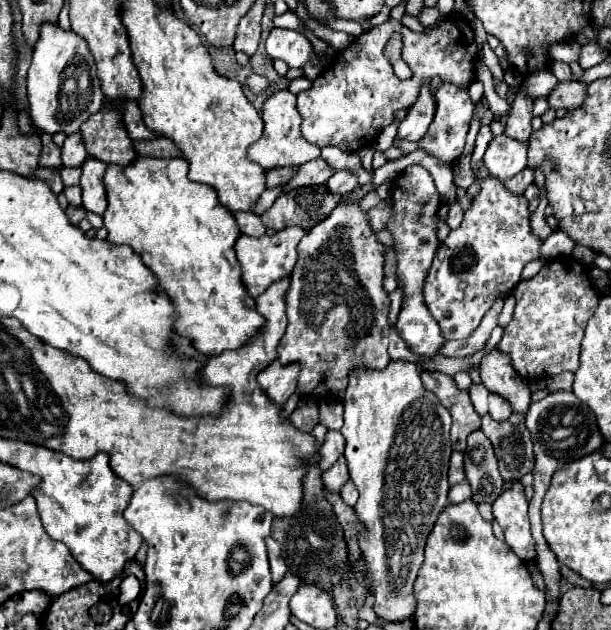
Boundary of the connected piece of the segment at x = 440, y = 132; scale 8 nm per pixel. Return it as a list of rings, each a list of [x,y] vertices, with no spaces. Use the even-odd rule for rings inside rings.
[[[442,82],[436,88],[436,116],[434,116],[428,132],[420,138],[418,148],[430,156],[436,156],[438,160],[442,160],[446,164],[456,162],[456,158],[462,154],[464,144],[466,144],[466,134],[470,128],[472,112],[474,112],[474,104],[468,96],[468,90],[462,86],[450,84],[450,82]]]

